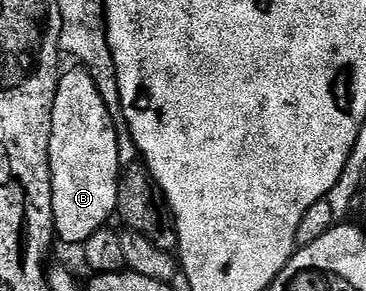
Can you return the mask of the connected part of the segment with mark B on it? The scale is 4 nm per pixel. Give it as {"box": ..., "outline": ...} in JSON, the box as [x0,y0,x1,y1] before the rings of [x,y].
{"box":[50,67,120,246],"outline":[[[82,67],[61,72],[50,123],[52,223],[54,233],[68,245],[83,246],[94,231],[105,228],[117,212],[120,190],[120,137],[94,79]]]}

